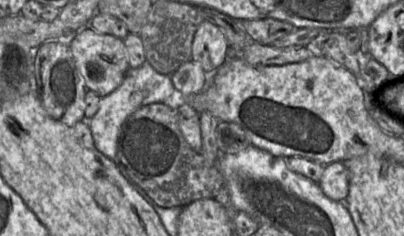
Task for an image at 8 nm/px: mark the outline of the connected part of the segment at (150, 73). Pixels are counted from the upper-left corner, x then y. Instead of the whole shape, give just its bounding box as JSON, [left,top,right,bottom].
[83,60,184,164]

